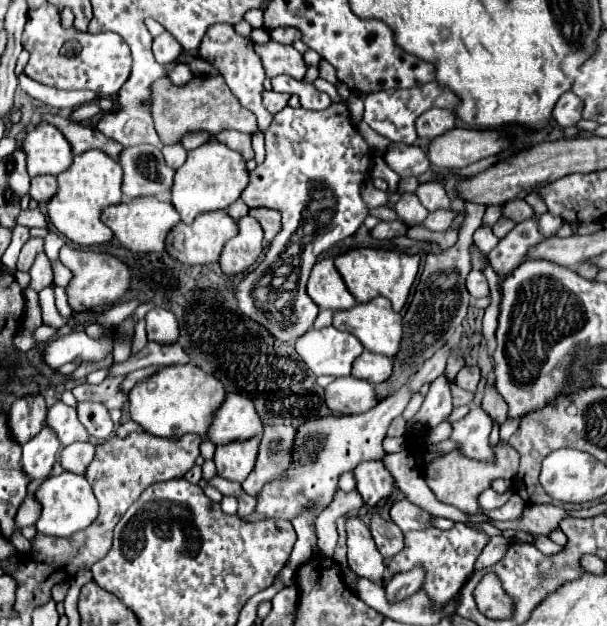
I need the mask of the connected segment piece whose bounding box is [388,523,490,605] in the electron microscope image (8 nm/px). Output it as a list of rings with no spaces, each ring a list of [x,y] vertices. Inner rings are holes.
[[[456,523],[450,531],[442,531],[442,529],[434,529],[434,527],[426,529],[426,531],[410,531],[410,533],[406,533],[404,549],[396,557],[390,559],[388,569],[390,569],[390,573],[396,575],[396,573],[412,569],[418,563],[424,565],[426,581],[424,581],[422,589],[432,597],[432,601],[436,605],[444,605],[456,595],[456,591],[460,591],[460,587],[468,579],[468,575],[474,571],[474,563],[488,541],[490,541],[490,537],[486,533],[474,531],[474,529],[466,527],[464,523]]]

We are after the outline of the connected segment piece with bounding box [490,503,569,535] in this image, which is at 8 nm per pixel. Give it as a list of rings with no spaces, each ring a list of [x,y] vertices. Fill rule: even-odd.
[[[529,503],[525,505],[523,517],[514,521],[491,521],[490,524],[501,531],[513,529],[531,534],[549,535],[549,533],[559,527],[569,511],[551,504]]]

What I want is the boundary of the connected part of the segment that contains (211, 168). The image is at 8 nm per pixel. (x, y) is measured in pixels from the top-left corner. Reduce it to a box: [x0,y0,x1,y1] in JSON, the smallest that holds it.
[172,141,248,225]

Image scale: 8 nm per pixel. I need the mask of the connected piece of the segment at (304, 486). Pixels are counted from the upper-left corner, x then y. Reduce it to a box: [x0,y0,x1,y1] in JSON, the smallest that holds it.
[256,383,412,519]

